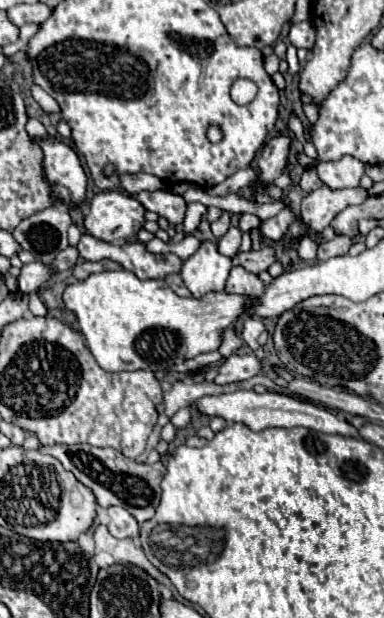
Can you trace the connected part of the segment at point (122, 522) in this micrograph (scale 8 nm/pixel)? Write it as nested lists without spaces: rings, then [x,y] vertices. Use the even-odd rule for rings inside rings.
[[[110,506],[108,510],[108,532],[116,538],[130,538],[138,534],[138,522],[134,520],[134,516],[122,508],[122,506]]]

